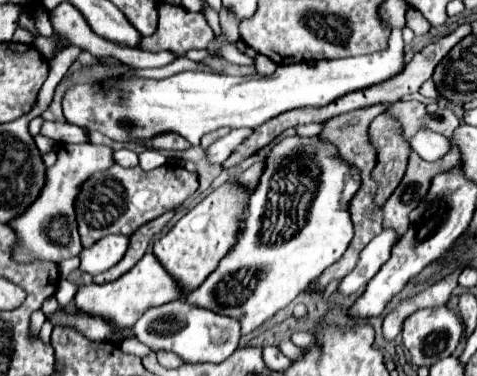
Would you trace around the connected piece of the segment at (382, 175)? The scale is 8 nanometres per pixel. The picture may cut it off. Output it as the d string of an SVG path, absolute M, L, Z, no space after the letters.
M379 114L371 122L369 138L375 150L379 152L379 162L373 174L379 182L379 194L375 196L375 200L383 206L387 198L395 192L407 170L411 146L405 140L403 130L399 130L399 122L391 118L391 114Z

